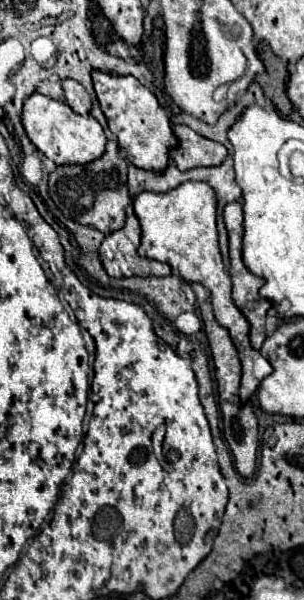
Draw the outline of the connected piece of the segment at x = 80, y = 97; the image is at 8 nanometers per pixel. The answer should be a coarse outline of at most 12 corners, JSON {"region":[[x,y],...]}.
{"region":[[64,79],[66,103],[78,113],[90,113],[90,95],[74,79]]}

